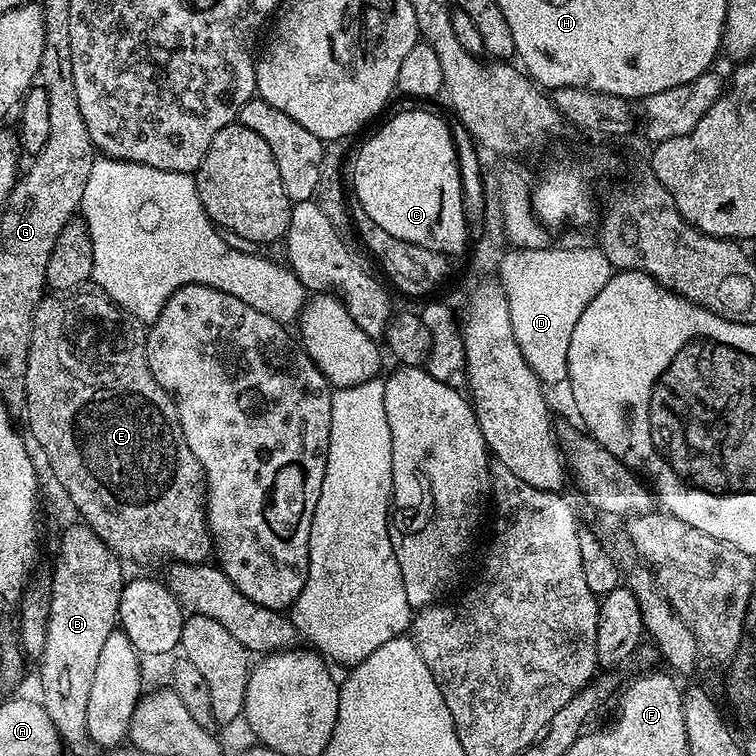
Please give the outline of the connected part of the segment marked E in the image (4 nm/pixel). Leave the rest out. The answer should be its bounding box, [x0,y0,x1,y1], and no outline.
[26,290,212,565]

